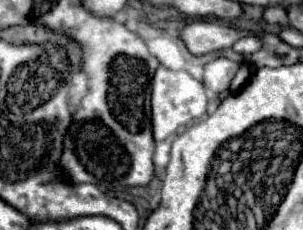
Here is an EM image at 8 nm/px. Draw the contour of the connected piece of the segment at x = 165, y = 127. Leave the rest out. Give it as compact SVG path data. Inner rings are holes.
M160 66L152 80L152 134L154 140L166 140L168 136L174 136L182 126L192 122L194 118L202 118L206 112L206 90L200 80L194 80L184 70L168 70Z

